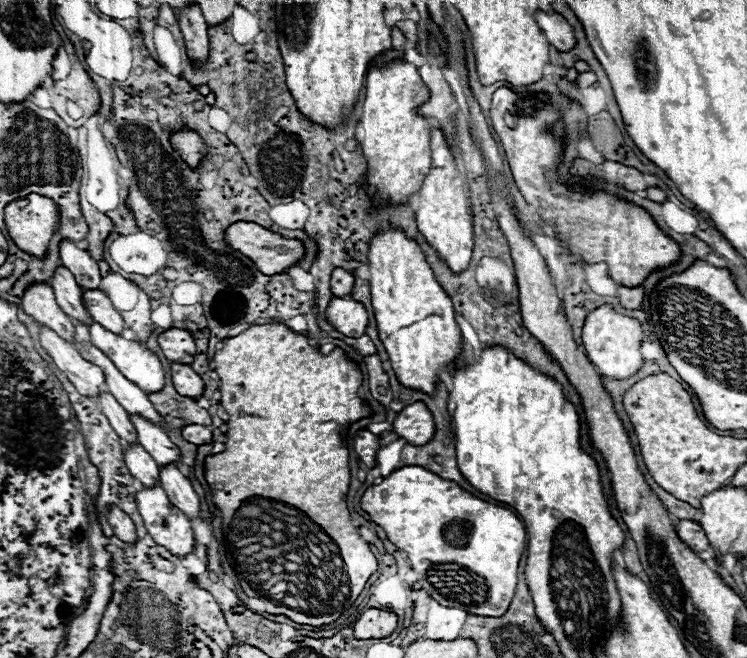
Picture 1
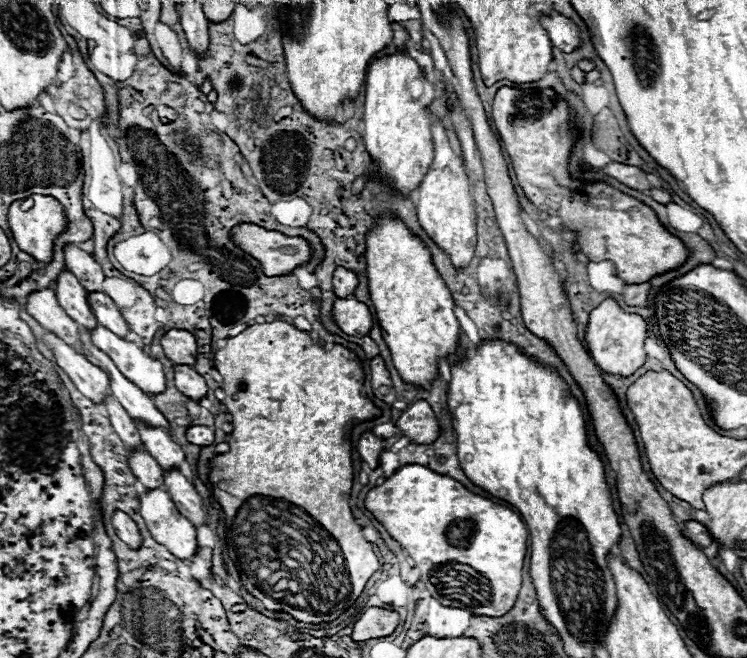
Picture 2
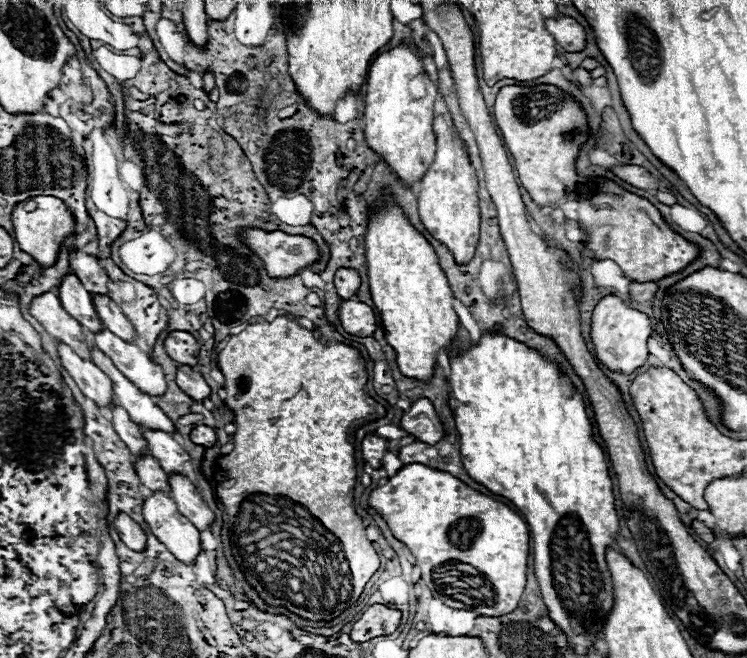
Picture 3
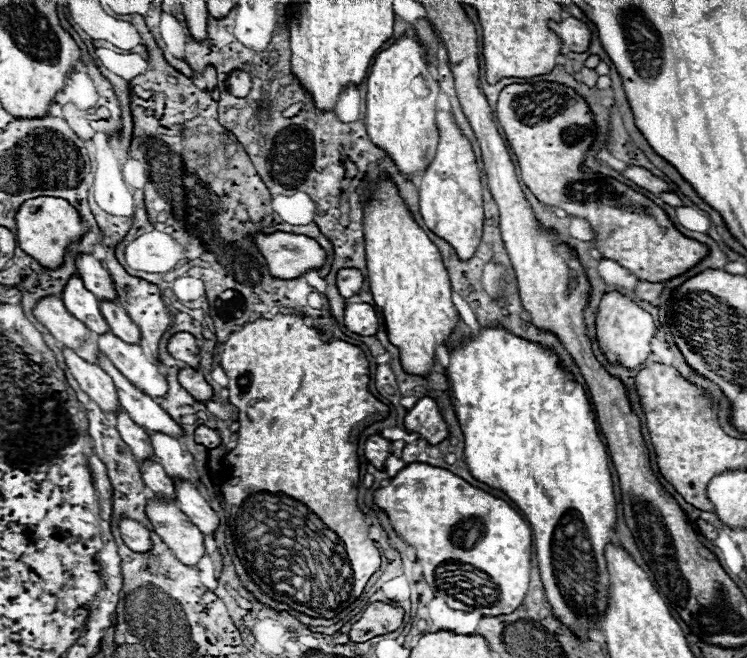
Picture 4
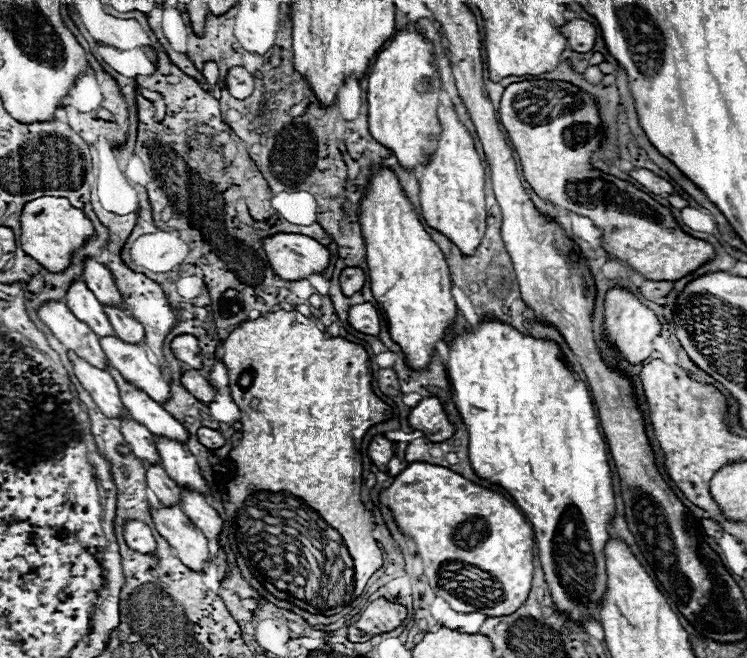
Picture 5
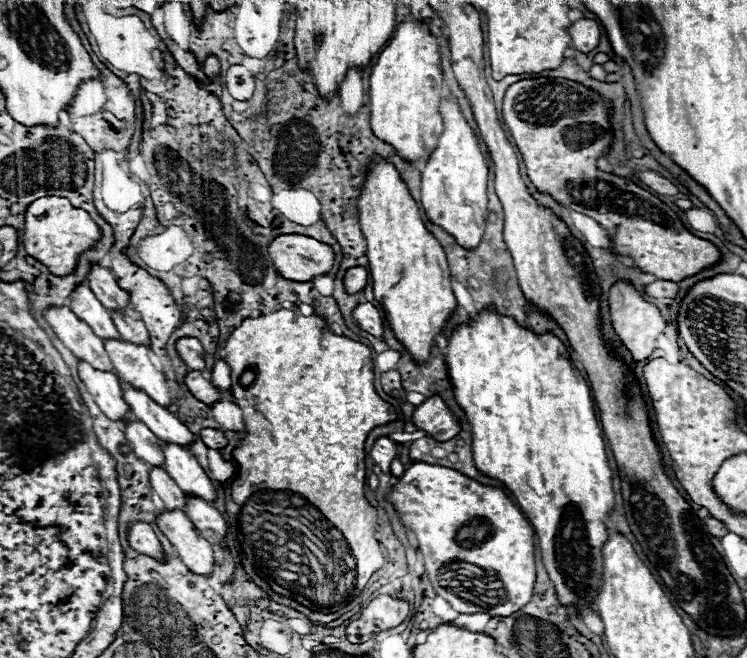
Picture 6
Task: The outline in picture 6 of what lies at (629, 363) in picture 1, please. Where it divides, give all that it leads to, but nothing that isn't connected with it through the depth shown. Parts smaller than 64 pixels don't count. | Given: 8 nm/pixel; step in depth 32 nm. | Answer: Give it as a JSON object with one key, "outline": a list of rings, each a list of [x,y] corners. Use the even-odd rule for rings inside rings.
{"outline":[[[618,280],[608,292],[608,324],[614,334],[622,340],[624,348],[632,352],[636,362],[642,362],[650,358],[650,354],[656,348],[656,338],[664,328],[668,326],[668,320],[662,316],[662,312],[644,298],[642,292],[638,292],[632,282],[628,280]]]}

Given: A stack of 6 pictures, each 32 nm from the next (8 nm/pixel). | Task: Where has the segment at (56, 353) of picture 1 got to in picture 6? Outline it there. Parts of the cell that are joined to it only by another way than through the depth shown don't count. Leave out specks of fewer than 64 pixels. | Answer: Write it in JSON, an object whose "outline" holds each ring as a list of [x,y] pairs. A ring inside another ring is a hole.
{"outline":[[[80,362],[78,370],[80,370],[82,382],[86,384],[88,392],[94,396],[94,400],[100,406],[104,416],[108,416],[114,422],[132,420],[132,410],[124,400],[122,386],[120,386],[120,380],[116,374],[96,370],[86,362]]]}

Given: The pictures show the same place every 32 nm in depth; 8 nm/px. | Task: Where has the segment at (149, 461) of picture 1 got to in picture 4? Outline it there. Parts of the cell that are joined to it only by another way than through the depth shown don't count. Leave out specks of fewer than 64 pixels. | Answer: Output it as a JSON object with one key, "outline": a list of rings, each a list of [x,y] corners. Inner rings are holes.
{"outline":[[[144,460],[144,462],[142,462],[142,478],[144,478],[144,484],[146,484],[156,496],[174,500],[174,496],[176,496],[174,482],[168,478],[168,474],[164,472],[164,468],[162,468],[158,462],[148,462],[148,460]]]}

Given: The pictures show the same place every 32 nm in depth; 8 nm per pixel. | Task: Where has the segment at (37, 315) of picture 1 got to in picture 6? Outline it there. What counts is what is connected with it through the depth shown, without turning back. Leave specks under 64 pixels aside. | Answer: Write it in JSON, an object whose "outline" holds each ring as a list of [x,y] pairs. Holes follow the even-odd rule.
{"outline":[[[50,308],[46,314],[48,324],[54,328],[58,338],[68,350],[72,350],[80,360],[96,366],[96,370],[112,372],[114,366],[106,354],[102,338],[98,338],[86,322],[82,322],[70,308]]]}

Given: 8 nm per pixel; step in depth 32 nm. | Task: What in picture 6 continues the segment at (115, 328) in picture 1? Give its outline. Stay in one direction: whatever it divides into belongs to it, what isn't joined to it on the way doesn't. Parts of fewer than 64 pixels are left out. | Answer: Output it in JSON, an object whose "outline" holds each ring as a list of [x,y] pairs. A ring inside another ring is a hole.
{"outline":[[[110,312],[112,314],[112,320],[116,322],[116,328],[120,330],[122,338],[126,342],[132,342],[132,344],[142,344],[142,346],[148,346],[150,344],[150,334],[144,326],[142,320],[134,320],[122,312]]]}

